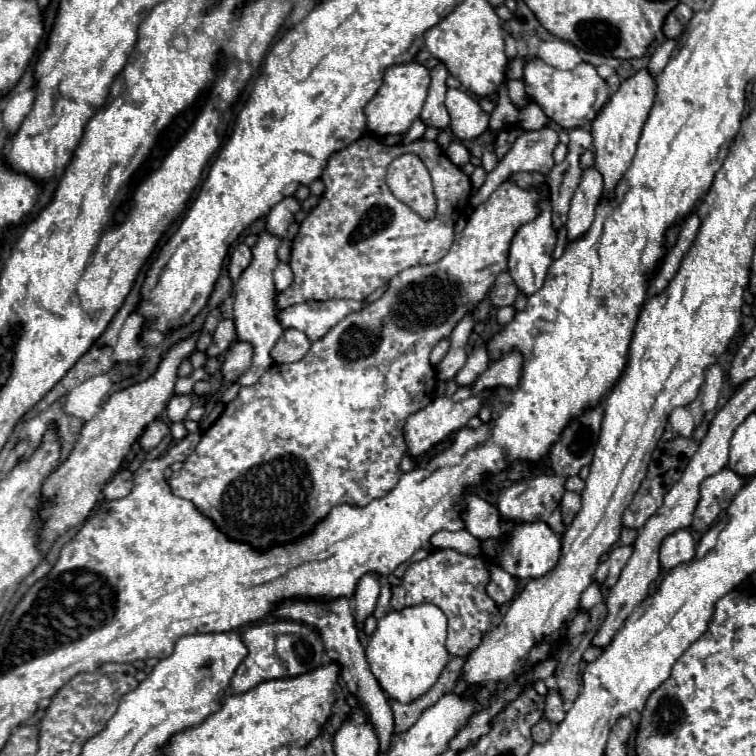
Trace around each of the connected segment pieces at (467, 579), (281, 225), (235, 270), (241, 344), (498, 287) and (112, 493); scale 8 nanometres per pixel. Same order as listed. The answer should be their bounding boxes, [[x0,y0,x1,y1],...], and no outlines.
[[390,549,502,657],[266,197,300,237],[228,243,250,279],[222,341,254,383],[488,273,518,307],[104,469,134,499]]

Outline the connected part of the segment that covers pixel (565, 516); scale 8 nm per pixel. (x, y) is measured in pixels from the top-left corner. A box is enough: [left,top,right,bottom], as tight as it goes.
[560,491,580,527]

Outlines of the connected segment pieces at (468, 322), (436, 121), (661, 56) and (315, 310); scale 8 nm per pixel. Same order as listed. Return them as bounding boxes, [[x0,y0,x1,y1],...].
[[436,313,474,381],[420,63,450,129],[648,39,676,77],[278,299,364,341]]

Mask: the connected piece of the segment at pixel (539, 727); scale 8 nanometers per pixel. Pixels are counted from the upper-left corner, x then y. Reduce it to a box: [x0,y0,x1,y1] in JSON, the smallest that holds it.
[532,719,552,743]

